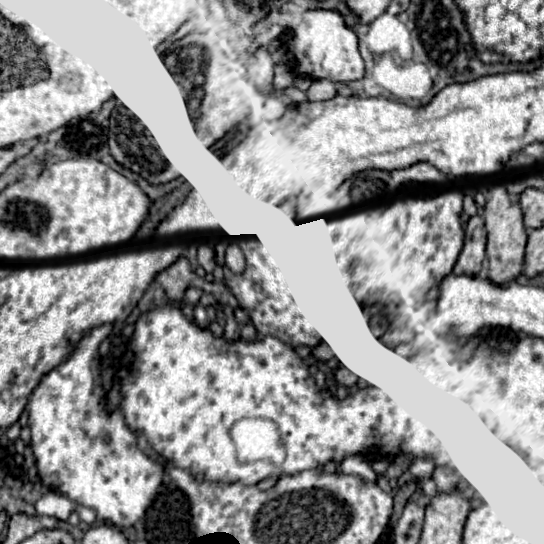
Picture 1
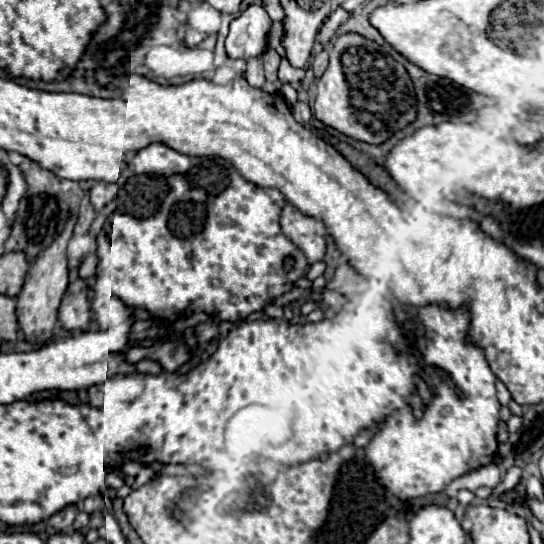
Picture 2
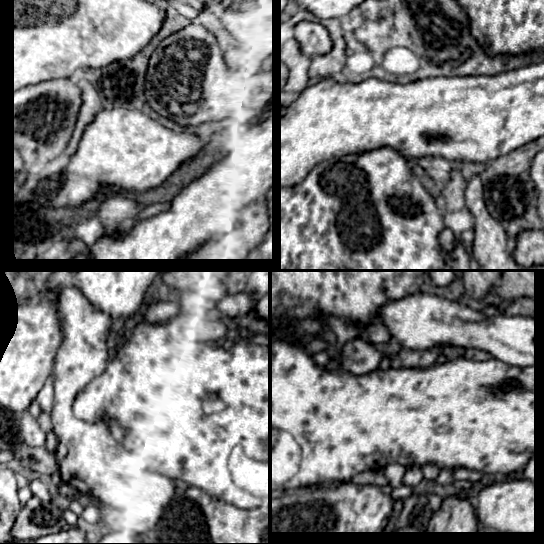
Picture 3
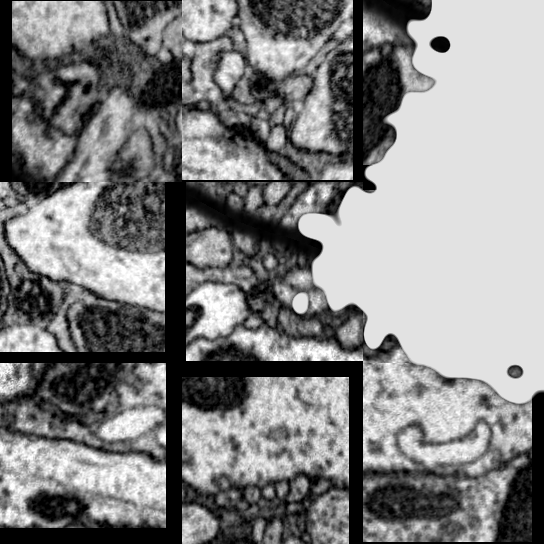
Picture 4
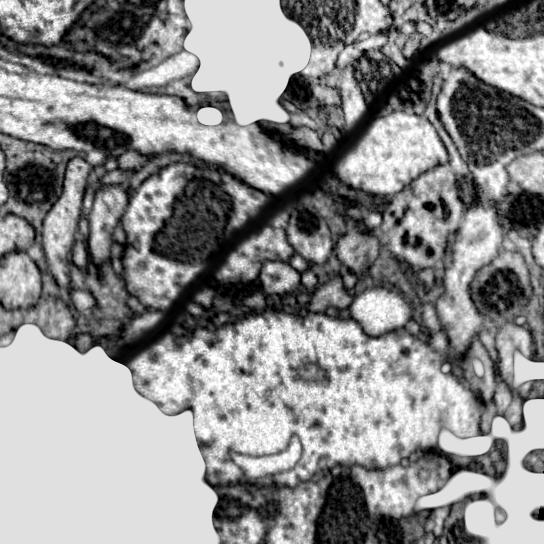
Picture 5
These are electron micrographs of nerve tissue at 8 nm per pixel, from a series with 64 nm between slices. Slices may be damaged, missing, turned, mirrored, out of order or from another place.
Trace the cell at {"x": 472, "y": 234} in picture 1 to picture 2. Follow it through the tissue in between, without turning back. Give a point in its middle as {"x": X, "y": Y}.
{"x": 74, "y": 311}

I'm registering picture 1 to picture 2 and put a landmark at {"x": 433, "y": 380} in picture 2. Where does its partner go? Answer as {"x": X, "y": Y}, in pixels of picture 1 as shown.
{"x": 90, "y": 397}

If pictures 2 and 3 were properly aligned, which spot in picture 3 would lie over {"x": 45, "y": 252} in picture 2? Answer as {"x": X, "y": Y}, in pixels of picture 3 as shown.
{"x": 496, "y": 228}

